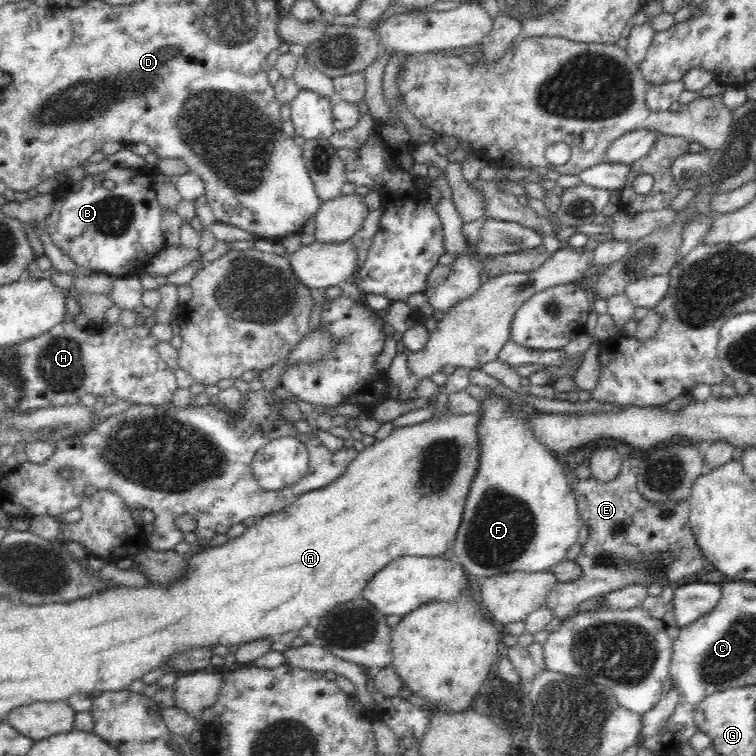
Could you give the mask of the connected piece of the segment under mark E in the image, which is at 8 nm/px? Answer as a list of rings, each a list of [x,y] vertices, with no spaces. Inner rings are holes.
[[[629,451],[626,456],[623,456],[620,472],[616,478],[608,482],[600,482],[593,476],[580,478],[575,475],[570,481],[570,486],[578,501],[578,517],[589,526],[589,537],[583,544],[583,551],[574,560],[580,566],[580,576],[568,582],[556,582],[547,596],[546,603],[553,610],[556,618],[566,618],[578,604],[582,604],[589,598],[607,595],[630,584],[650,586],[662,583],[665,586],[696,572],[704,570],[711,572],[688,524],[690,503],[684,499],[670,500],[663,504],[644,498],[637,488],[637,476],[642,467],[641,464],[642,460]],[[662,510],[671,512],[672,516],[660,517]]]

